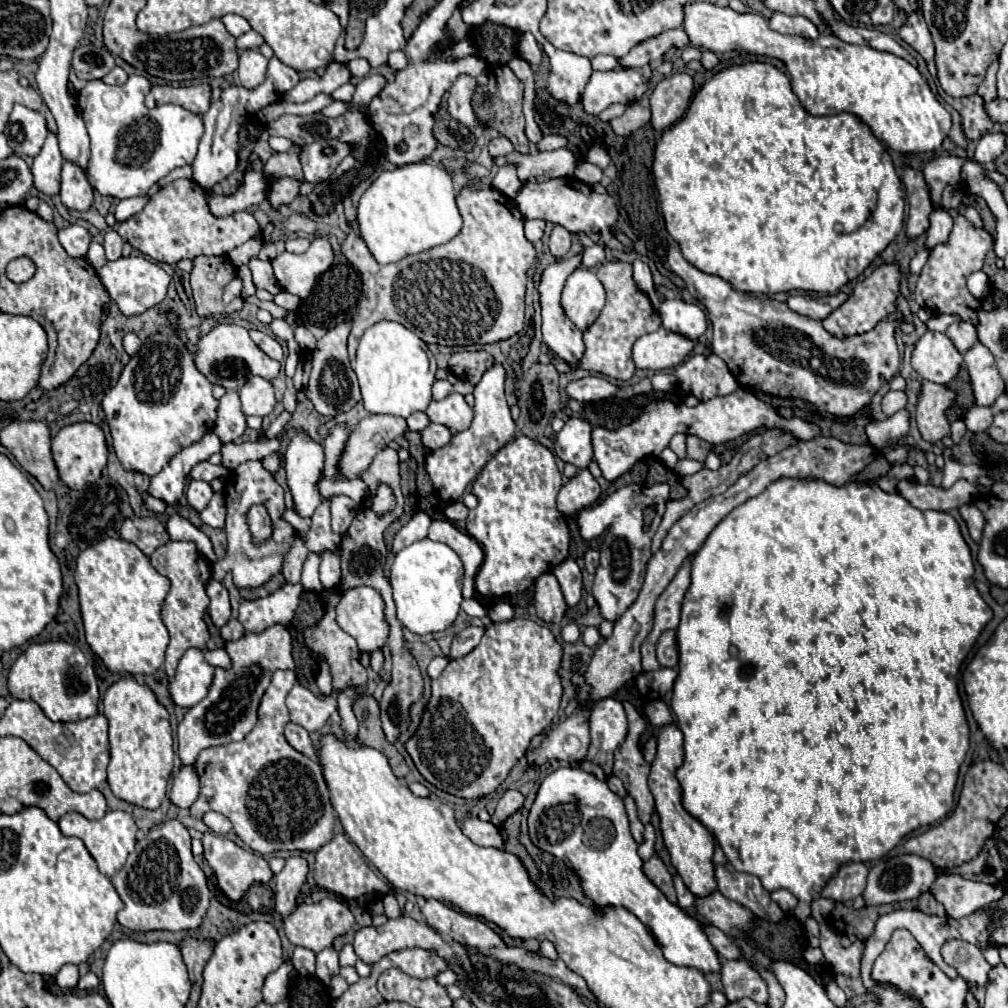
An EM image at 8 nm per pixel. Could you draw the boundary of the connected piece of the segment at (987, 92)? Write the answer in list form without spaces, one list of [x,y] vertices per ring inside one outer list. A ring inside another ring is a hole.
[[[998,61],[988,67],[986,79],[984,79],[984,83],[978,87],[978,95],[980,95],[986,103],[990,103],[992,99],[998,97],[998,93],[996,93],[996,71],[998,71]]]

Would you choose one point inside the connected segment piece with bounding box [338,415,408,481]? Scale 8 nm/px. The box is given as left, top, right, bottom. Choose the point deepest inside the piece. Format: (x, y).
(375, 432)

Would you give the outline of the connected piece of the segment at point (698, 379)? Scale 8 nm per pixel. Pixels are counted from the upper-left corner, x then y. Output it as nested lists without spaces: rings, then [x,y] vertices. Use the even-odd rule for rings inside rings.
[[[714,353],[692,355],[674,369],[684,393],[694,395],[700,401],[708,401],[716,395],[728,395],[740,385],[730,373],[728,365]]]

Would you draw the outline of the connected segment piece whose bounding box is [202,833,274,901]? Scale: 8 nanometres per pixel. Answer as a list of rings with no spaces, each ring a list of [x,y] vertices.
[[[204,833],[202,843],[204,843],[204,859],[212,867],[214,875],[216,875],[216,881],[218,881],[218,887],[222,889],[222,893],[230,901],[240,901],[244,897],[244,893],[250,889],[250,885],[268,883],[274,877],[270,865],[264,861],[262,855],[246,851],[226,837],[216,837],[214,833]]]

